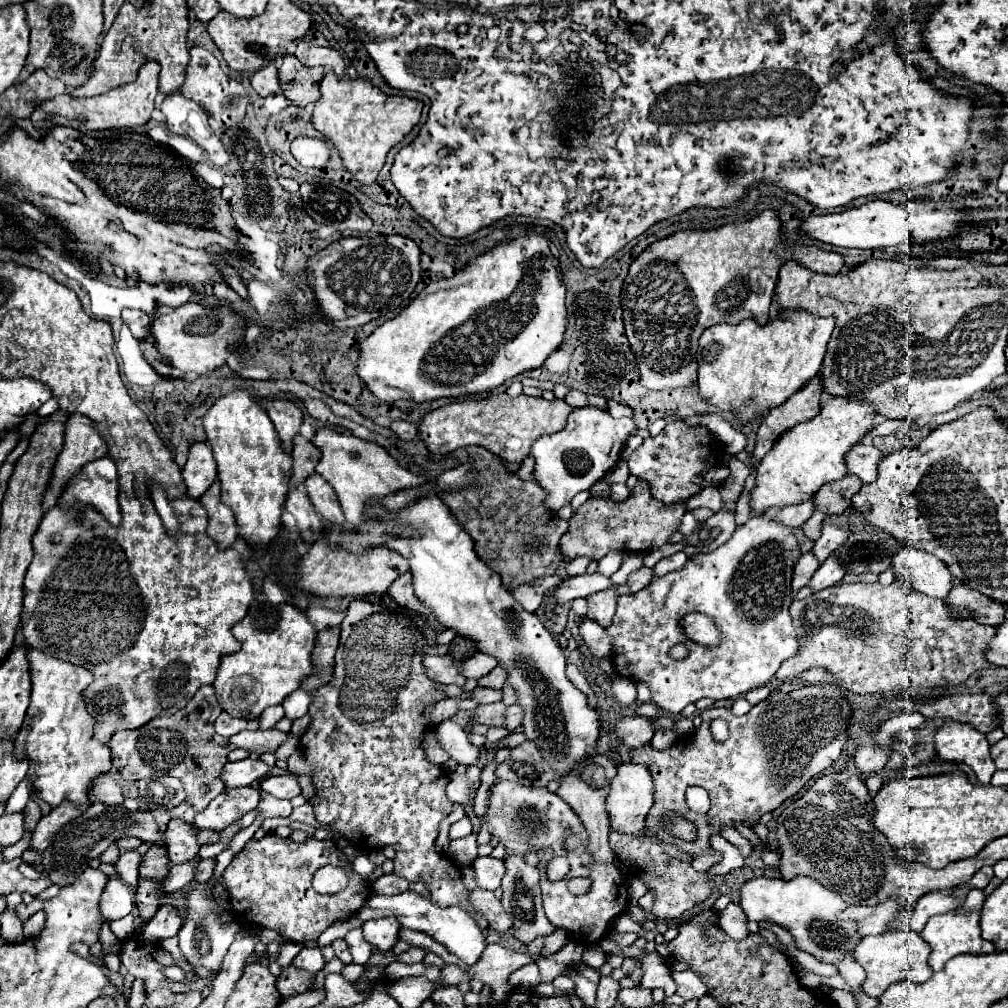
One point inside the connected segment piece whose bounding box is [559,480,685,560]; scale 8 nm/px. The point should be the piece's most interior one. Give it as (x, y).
(638, 524)

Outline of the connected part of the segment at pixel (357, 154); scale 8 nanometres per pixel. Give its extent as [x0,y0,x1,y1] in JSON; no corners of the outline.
[313,70,423,184]

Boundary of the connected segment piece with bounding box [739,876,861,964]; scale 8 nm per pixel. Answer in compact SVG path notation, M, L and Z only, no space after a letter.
M797 876L789 882L779 878L753 878L741 886L741 908L749 920L777 924L791 932L799 950L813 954L821 962L835 964L843 960L845 954L853 952L861 936L857 936L853 922L843 922L837 918L845 910L843 898L819 884L817 880Z

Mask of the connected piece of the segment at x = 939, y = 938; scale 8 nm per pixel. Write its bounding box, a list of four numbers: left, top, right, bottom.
[921,890,993,972]

